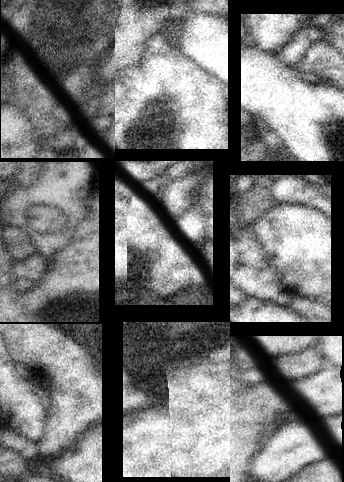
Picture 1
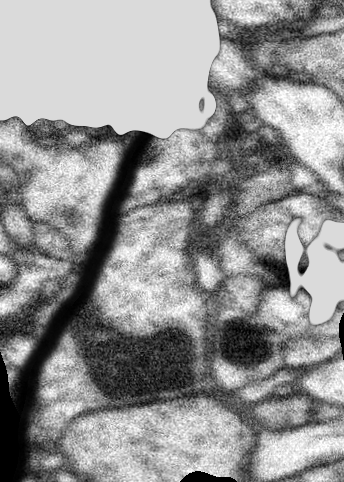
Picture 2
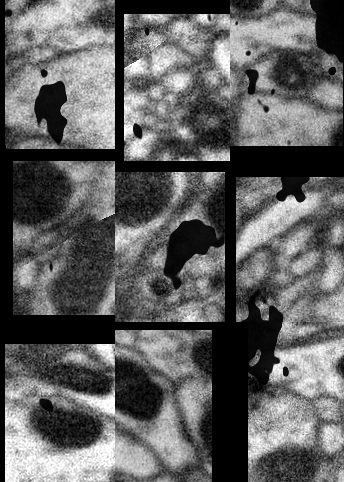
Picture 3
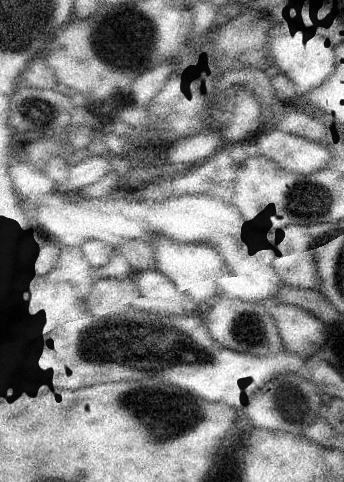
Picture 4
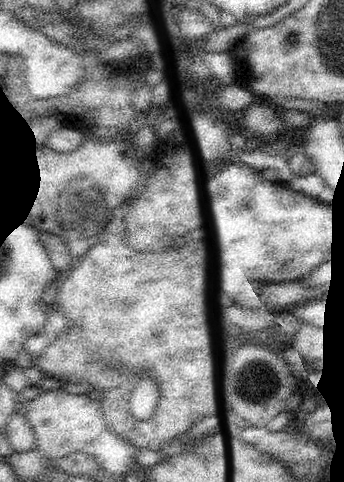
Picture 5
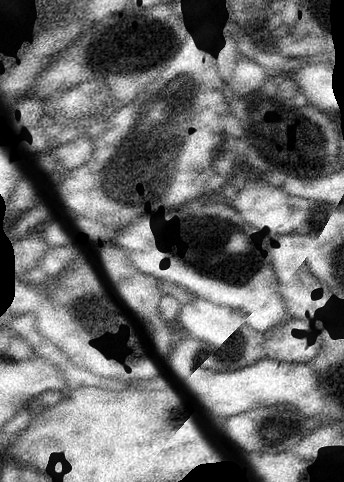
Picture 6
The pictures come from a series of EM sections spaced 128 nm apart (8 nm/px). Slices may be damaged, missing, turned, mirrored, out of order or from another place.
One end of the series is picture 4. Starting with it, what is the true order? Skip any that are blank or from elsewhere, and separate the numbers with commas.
4, 3, 6, 1, 2, 5

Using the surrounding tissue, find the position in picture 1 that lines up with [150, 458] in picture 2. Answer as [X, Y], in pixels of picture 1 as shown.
[190, 429]

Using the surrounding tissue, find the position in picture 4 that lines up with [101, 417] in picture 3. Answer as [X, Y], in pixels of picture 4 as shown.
[218, 399]

